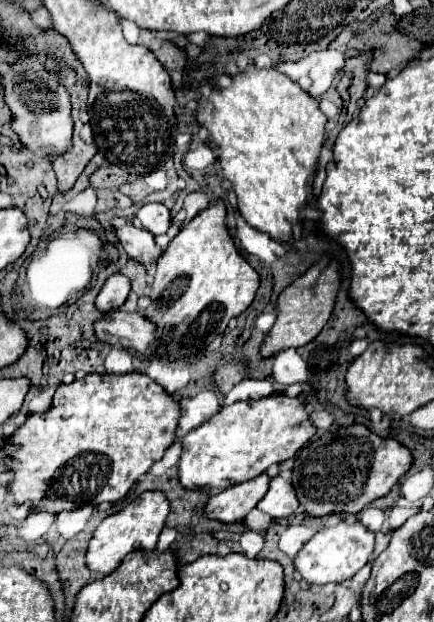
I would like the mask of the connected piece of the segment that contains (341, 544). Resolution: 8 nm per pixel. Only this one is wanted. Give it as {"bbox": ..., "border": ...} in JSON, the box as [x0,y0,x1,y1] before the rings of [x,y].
{"bbox":[295,521,375,583],"border":[[[341,521],[335,527],[323,527],[319,533],[311,537],[311,541],[297,553],[295,567],[301,573],[301,577],[309,583],[341,583],[351,579],[369,559],[375,547],[375,535],[359,521],[347,523]]]}

